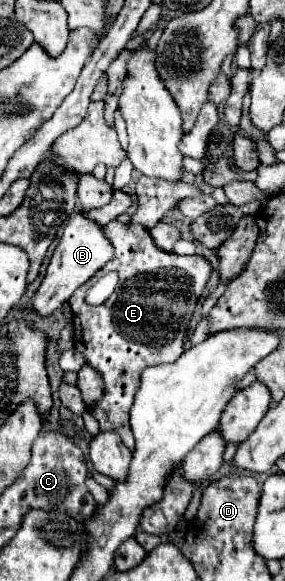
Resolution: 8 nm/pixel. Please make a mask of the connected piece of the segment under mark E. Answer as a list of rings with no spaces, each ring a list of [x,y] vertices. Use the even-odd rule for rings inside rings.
[[[112,220],[106,228],[108,238],[114,244],[114,260],[110,264],[106,264],[94,278],[90,278],[86,284],[82,284],[82,288],[78,288],[78,292],[74,292],[74,296],[68,300],[72,314],[74,314],[74,332],[76,332],[76,350],[84,354],[86,364],[92,366],[96,372],[102,374],[104,380],[104,392],[100,396],[100,400],[96,404],[90,406],[90,414],[100,422],[100,430],[110,430],[116,432],[122,442],[126,444],[126,448],[130,452],[134,452],[134,436],[130,432],[130,408],[132,408],[132,400],[134,394],[138,392],[138,384],[140,384],[140,374],[142,368],[154,366],[154,364],[164,364],[164,362],[174,362],[180,358],[180,354],[184,352],[184,340],[188,338],[188,328],[184,326],[188,322],[188,312],[182,312],[182,316],[170,312],[170,308],[174,310],[174,302],[172,300],[180,300],[180,298],[194,298],[198,302],[206,282],[210,280],[212,274],[212,264],[208,258],[204,256],[178,256],[178,254],[168,254],[162,252],[154,242],[150,232],[142,226],[142,224],[124,224],[118,220]],[[108,272],[118,272],[120,282],[114,290],[114,294],[100,306],[90,306],[84,296],[88,292],[88,288],[92,288],[96,284],[96,280]]]

